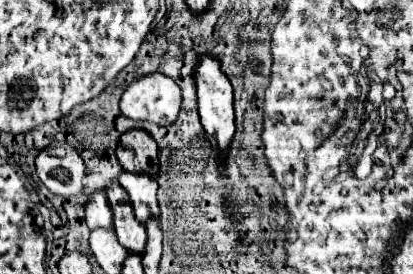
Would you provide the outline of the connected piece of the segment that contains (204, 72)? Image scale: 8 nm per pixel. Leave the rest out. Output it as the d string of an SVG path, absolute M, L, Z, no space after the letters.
M201 55L197 61L197 67L193 71L195 87L197 87L197 107L199 107L199 117L201 125L207 133L209 143L219 151L225 153L227 147L231 145L233 133L235 133L235 115L233 115L233 89L227 79L227 75L221 71L219 61L213 55Z

